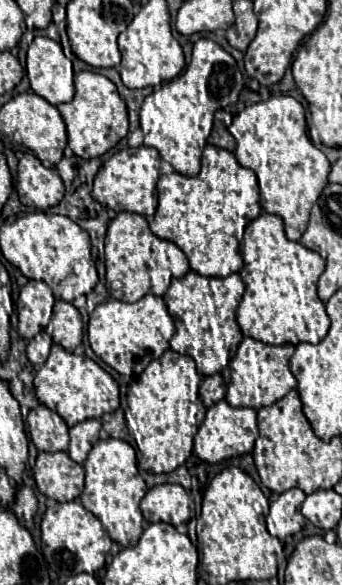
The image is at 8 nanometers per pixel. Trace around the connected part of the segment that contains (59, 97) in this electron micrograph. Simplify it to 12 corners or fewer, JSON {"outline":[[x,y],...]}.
{"outline":[[36,36],[26,56],[32,90],[58,106],[74,96],[62,46]]}

